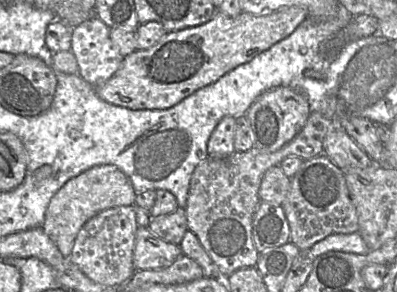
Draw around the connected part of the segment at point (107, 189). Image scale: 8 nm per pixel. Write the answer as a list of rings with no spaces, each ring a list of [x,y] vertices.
[[[112,164],[96,165],[69,179],[51,198],[42,228],[63,256],[69,257],[81,227],[103,210],[134,205],[137,193],[129,177]]]

